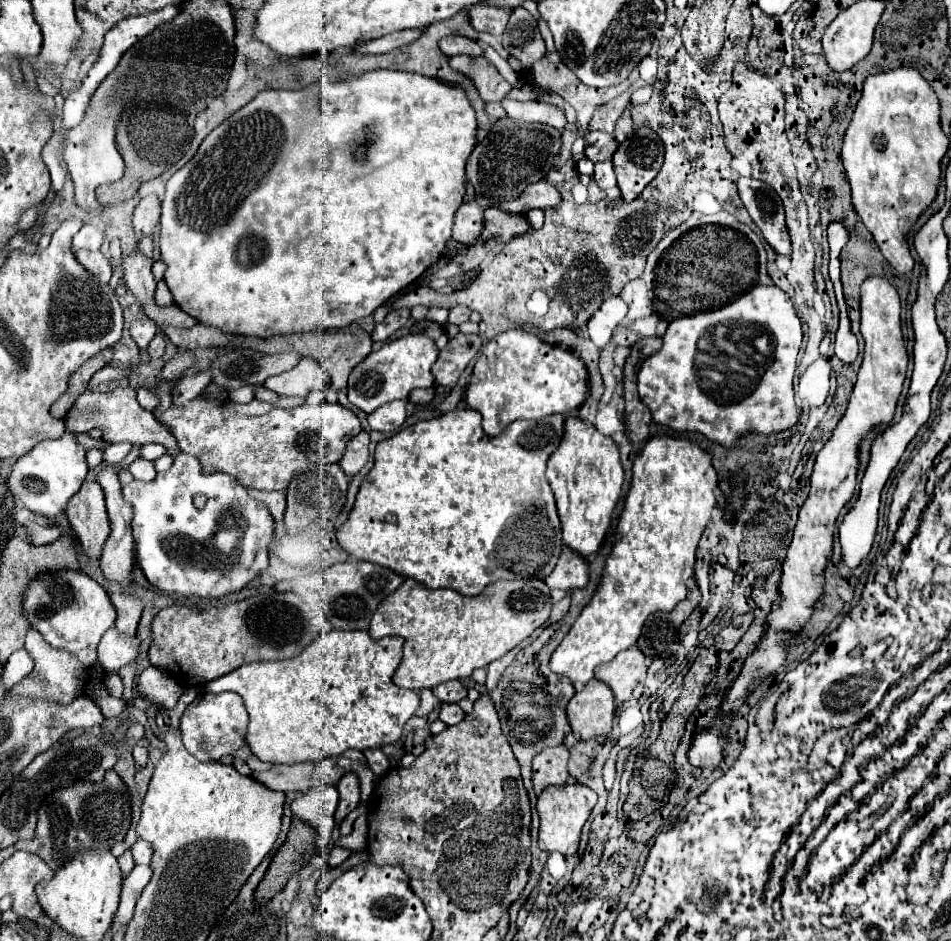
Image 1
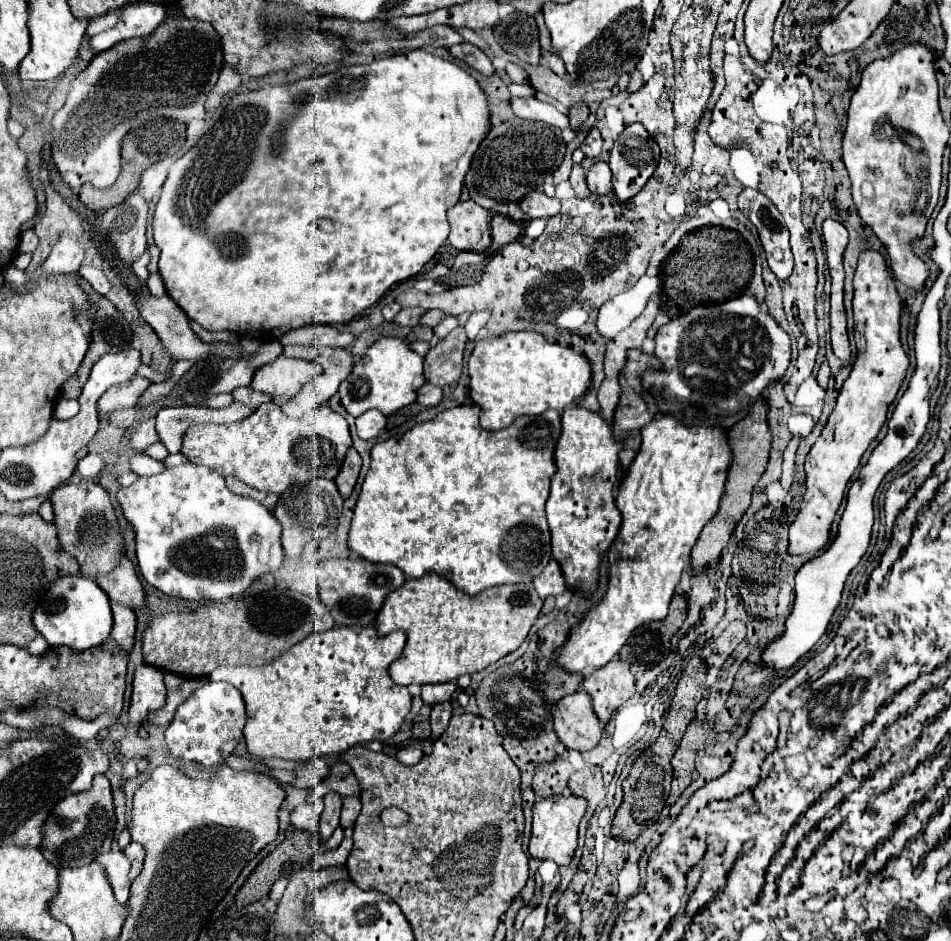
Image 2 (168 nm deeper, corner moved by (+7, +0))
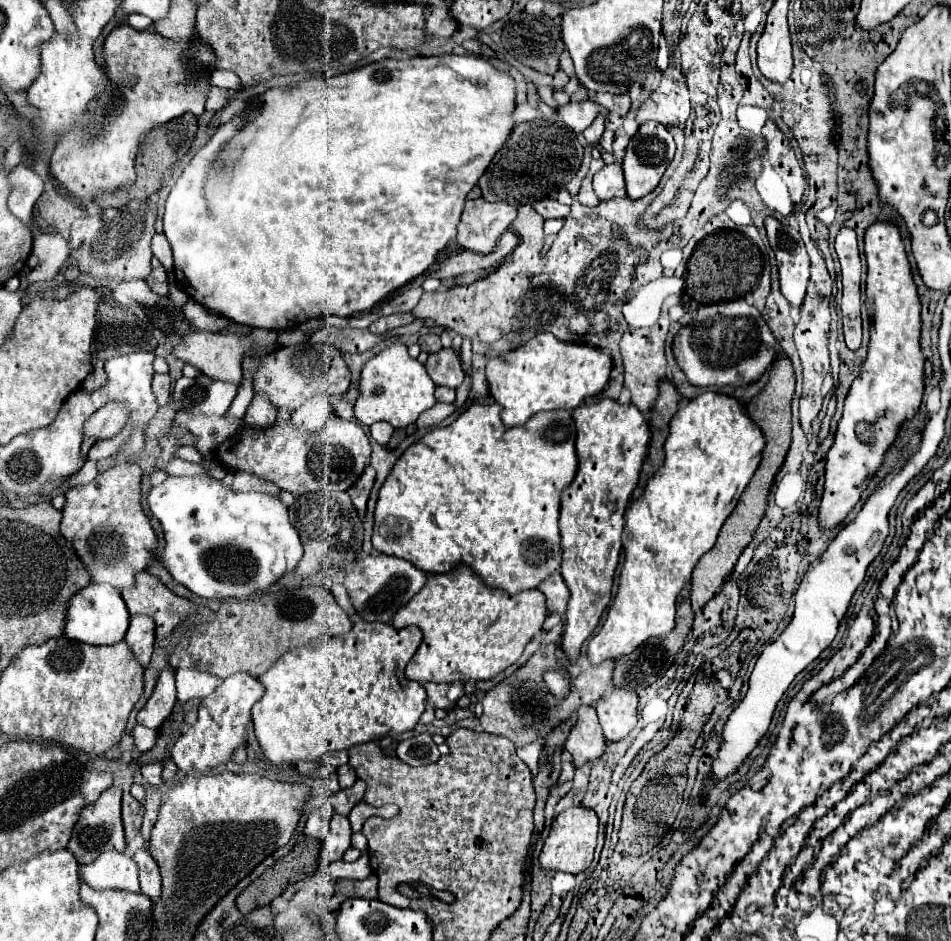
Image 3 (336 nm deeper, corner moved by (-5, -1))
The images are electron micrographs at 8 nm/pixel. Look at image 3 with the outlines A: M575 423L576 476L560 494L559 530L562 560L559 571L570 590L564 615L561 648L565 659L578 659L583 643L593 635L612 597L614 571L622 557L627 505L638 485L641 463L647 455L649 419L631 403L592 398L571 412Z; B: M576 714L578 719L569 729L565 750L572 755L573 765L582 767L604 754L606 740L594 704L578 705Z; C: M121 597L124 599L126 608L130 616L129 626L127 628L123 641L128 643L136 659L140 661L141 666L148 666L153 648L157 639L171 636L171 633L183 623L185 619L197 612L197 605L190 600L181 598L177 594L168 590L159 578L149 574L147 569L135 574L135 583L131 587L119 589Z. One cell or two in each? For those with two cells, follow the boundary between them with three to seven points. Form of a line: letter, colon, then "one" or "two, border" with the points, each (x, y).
A: one
B: one
C: two, border (131, 615), (148, 615), (155, 623), (155, 636), (157, 638)

